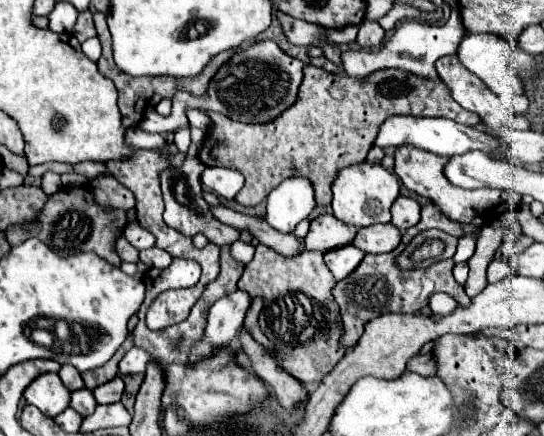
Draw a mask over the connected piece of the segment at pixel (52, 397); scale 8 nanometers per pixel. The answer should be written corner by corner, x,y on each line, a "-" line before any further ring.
40,374
34,378
24,390
24,398
50,418
64,412
70,404
70,392
60,382
58,374

